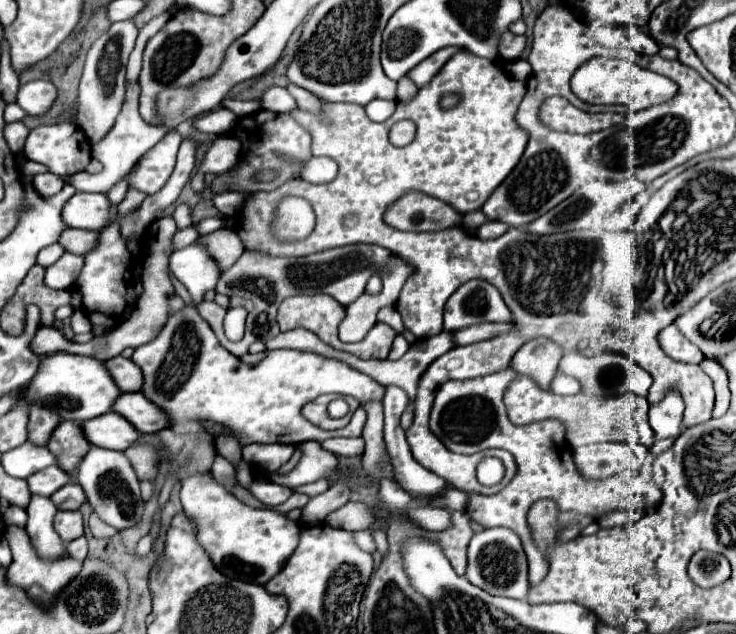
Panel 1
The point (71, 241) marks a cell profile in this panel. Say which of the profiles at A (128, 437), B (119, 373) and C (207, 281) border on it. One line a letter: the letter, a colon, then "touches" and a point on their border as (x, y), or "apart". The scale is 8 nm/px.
A: apart
B: apart
C: apart

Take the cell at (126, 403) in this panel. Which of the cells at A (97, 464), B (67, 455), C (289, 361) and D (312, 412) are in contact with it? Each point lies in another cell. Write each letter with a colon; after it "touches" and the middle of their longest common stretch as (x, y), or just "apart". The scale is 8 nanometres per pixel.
A: apart
B: apart
C: touches (159, 406)
D: apart

